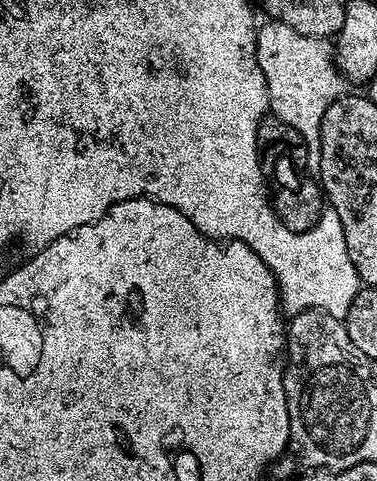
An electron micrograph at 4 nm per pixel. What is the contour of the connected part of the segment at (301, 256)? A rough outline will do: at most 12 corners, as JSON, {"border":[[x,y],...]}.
{"border":[[340,220],[294,232],[287,313],[344,318],[360,291]]}

